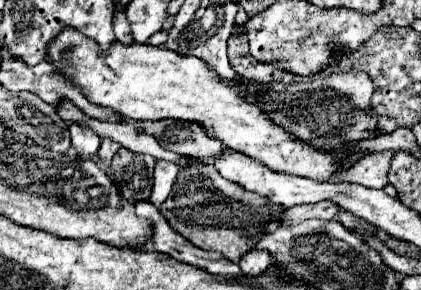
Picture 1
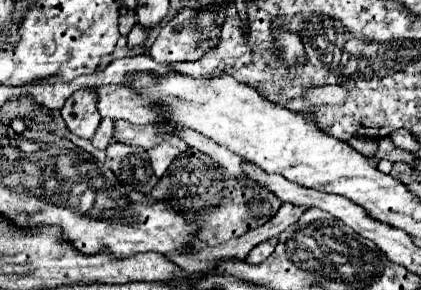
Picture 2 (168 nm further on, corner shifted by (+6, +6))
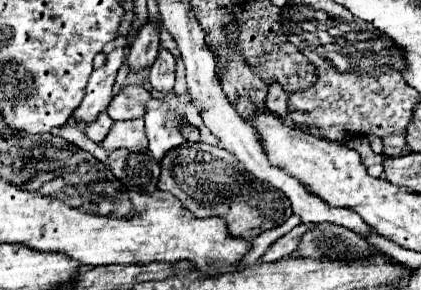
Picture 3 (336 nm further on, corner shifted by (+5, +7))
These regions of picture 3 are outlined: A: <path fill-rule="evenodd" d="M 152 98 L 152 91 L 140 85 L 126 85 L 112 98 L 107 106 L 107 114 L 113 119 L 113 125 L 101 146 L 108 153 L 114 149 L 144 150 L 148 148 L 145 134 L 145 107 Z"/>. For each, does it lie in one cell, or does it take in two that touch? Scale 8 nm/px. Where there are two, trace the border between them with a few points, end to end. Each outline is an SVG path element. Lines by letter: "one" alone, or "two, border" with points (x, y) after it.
A: two, border (143, 118), (116, 120), (114, 122)

